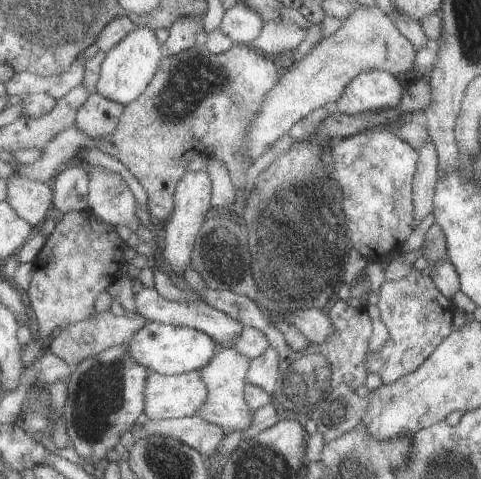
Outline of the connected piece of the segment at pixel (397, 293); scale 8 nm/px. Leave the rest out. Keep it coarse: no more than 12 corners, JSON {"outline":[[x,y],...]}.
{"outline":[[415,268],[377,294],[389,337],[365,367],[387,385],[454,331],[456,306]]}

